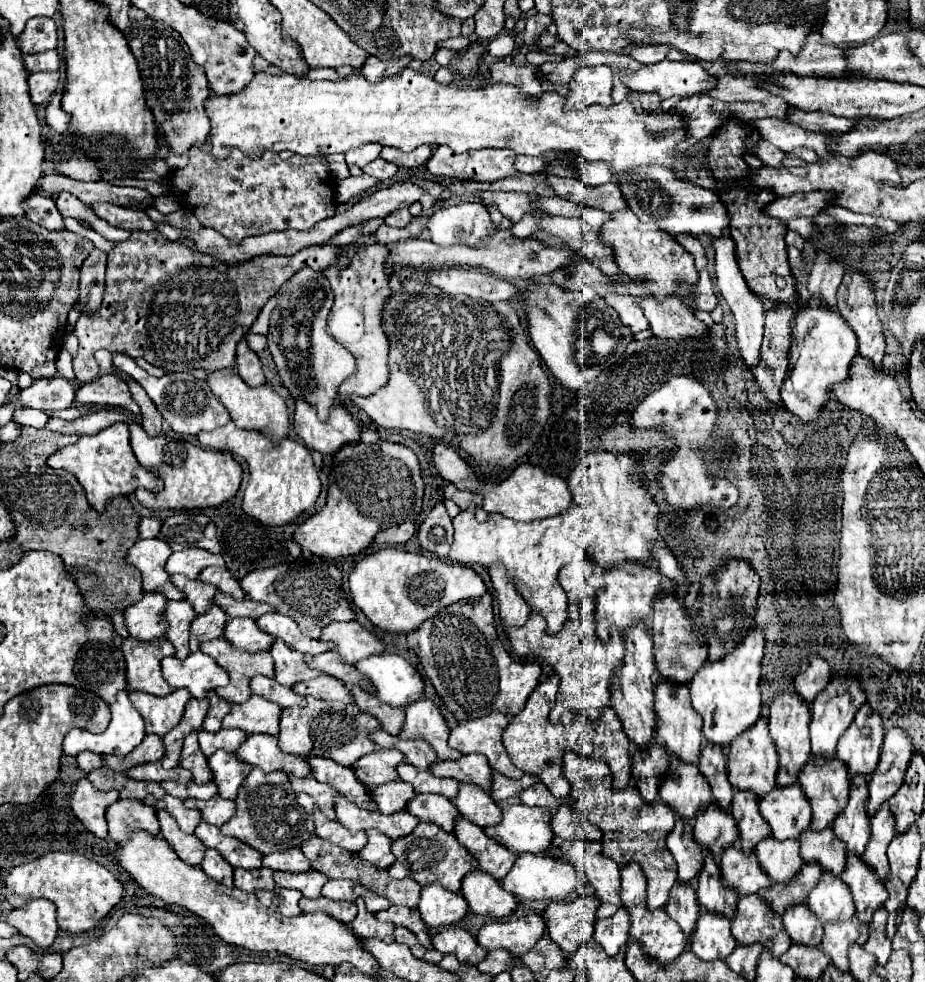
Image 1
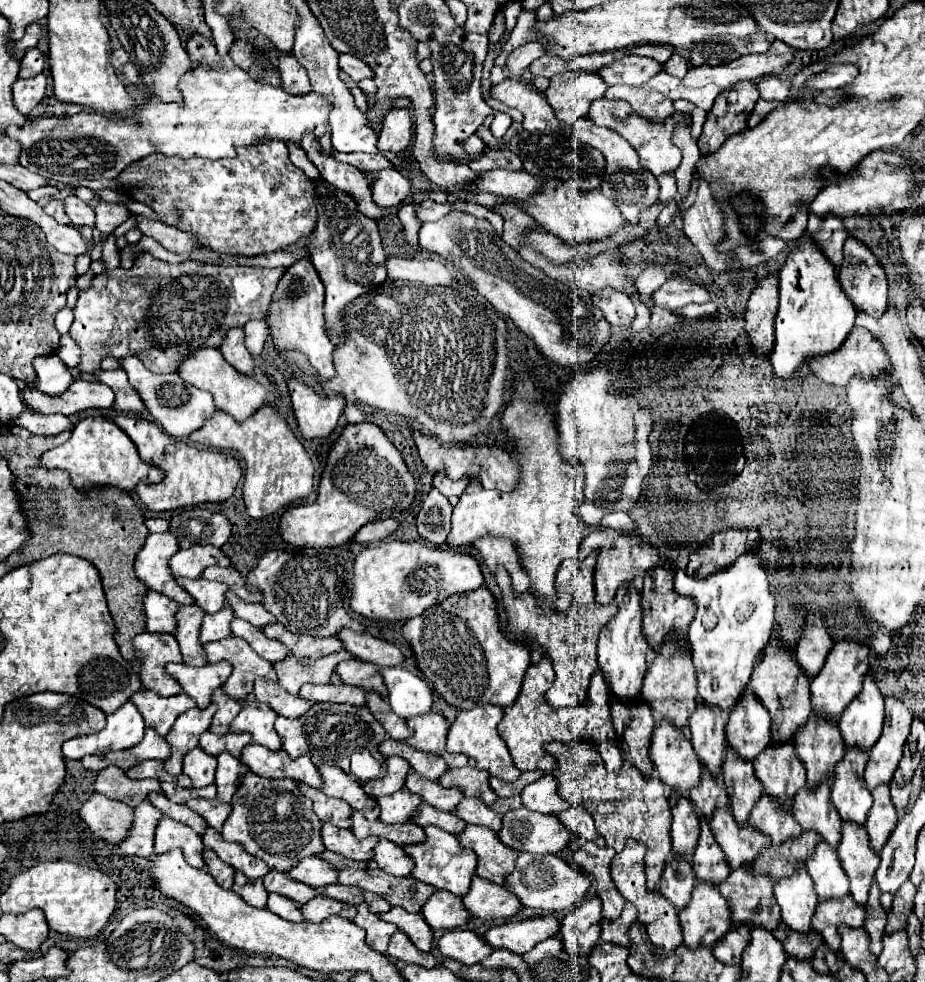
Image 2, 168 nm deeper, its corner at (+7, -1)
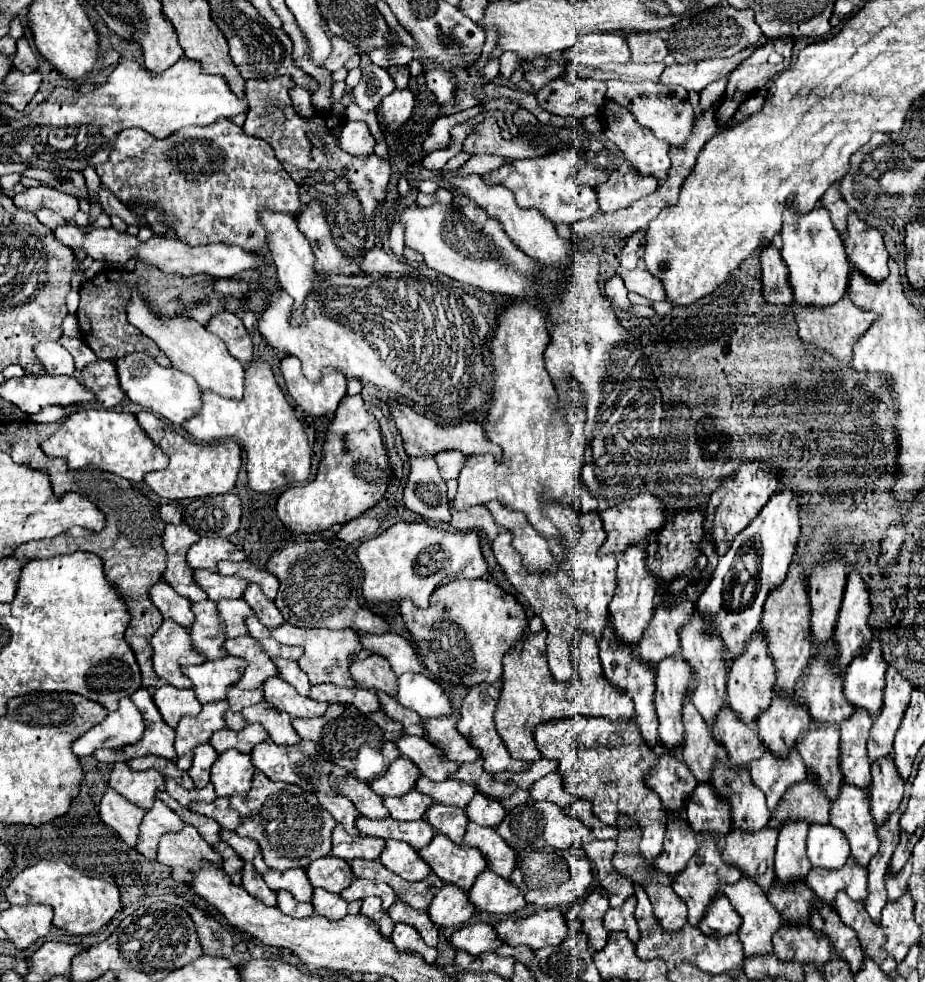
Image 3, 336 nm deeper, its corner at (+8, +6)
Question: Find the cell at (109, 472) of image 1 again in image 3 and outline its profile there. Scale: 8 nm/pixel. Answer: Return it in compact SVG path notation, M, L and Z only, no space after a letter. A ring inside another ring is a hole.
M78 410L72 412L58 432L48 436L40 448L46 456L64 458L70 470L80 470L84 466L96 466L100 470L118 474L130 482L140 482L144 474L154 470L164 470L168 466L168 456L156 446L150 436L140 428L134 414L114 412L114 410Z

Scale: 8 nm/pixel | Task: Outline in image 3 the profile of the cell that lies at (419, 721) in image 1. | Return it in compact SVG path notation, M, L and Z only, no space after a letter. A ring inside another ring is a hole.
M456 716L426 720L424 722L426 738L436 748L440 748L448 760L474 762L480 756L480 752L478 752L478 748L470 746L470 742L464 736L458 736L460 732L456 730L456 722L458 722Z

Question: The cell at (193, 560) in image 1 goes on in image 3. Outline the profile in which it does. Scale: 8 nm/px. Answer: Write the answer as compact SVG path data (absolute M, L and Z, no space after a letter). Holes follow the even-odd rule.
M200 538L190 550L188 550L188 564L190 568L206 568L218 572L218 562L230 560L230 562L242 562L246 554L238 550L232 542L222 538Z

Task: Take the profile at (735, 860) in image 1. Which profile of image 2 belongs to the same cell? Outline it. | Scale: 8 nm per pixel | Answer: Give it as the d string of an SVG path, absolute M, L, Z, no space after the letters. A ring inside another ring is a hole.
M715 811L711 819L711 831L723 849L725 861L733 871L751 867L757 855L771 845L771 839L755 831L749 823L739 827L731 811Z

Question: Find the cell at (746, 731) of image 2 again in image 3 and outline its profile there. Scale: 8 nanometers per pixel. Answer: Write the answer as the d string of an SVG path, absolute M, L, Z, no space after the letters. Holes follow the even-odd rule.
M756 630L752 640L748 640L748 648L738 656L728 672L728 704L734 712L740 714L740 720L754 722L768 708L772 700L772 684L776 684L776 670L772 658L768 656L768 644L764 644L764 632Z

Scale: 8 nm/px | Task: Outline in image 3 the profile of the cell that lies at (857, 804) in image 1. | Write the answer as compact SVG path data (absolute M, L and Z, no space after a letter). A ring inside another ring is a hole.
M854 708L852 716L840 724L842 738L840 738L840 766L844 772L844 782L854 784L858 788L868 790L870 778L870 760L866 754L866 740L872 728L872 716L868 712L860 712Z

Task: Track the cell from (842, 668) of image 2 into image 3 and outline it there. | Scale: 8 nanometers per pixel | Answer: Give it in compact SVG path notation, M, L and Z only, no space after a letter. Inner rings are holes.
M850 570L840 618L834 632L840 668L846 668L852 662L852 658L862 652L864 642L868 644L872 640L872 630L868 626L870 612L870 590L862 576L856 570Z

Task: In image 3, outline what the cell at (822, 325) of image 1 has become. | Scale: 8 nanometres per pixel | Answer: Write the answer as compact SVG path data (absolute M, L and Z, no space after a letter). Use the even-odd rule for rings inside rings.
M794 196L786 200L780 236L782 236L782 258L790 270L794 302L816 304L816 306L836 304L846 294L848 272L850 272L842 236L834 228L830 220L830 212L826 208L820 206L802 214L792 208L792 202L794 202Z

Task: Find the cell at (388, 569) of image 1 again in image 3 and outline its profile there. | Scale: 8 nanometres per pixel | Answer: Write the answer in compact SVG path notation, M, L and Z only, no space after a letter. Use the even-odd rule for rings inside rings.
M398 522L384 530L384 534L364 540L356 554L364 570L362 594L370 604L410 598L416 606L424 608L430 594L448 580L482 578L488 570L476 532L450 532L426 522Z

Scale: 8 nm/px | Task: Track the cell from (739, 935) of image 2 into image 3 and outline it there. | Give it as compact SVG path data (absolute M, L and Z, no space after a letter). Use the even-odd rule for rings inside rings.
M716 896L712 900L712 908L704 914L704 920L700 920L698 926L706 936L712 938L724 938L730 934L736 934L740 928L740 914L728 904L726 896Z

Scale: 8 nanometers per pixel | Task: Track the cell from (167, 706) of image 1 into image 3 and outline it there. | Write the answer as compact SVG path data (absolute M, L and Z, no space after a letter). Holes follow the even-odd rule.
M162 684L160 688L154 690L152 694L164 722L170 728L176 728L182 716L196 716L202 710L202 704L196 700L192 688L180 690L170 684Z

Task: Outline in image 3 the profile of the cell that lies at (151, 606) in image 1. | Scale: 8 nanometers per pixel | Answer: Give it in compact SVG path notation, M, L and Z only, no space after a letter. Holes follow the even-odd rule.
M160 580L158 584L154 584L150 588L150 600L164 618L172 618L182 626L192 626L194 622L194 612L190 608L192 602L180 596L168 582Z

